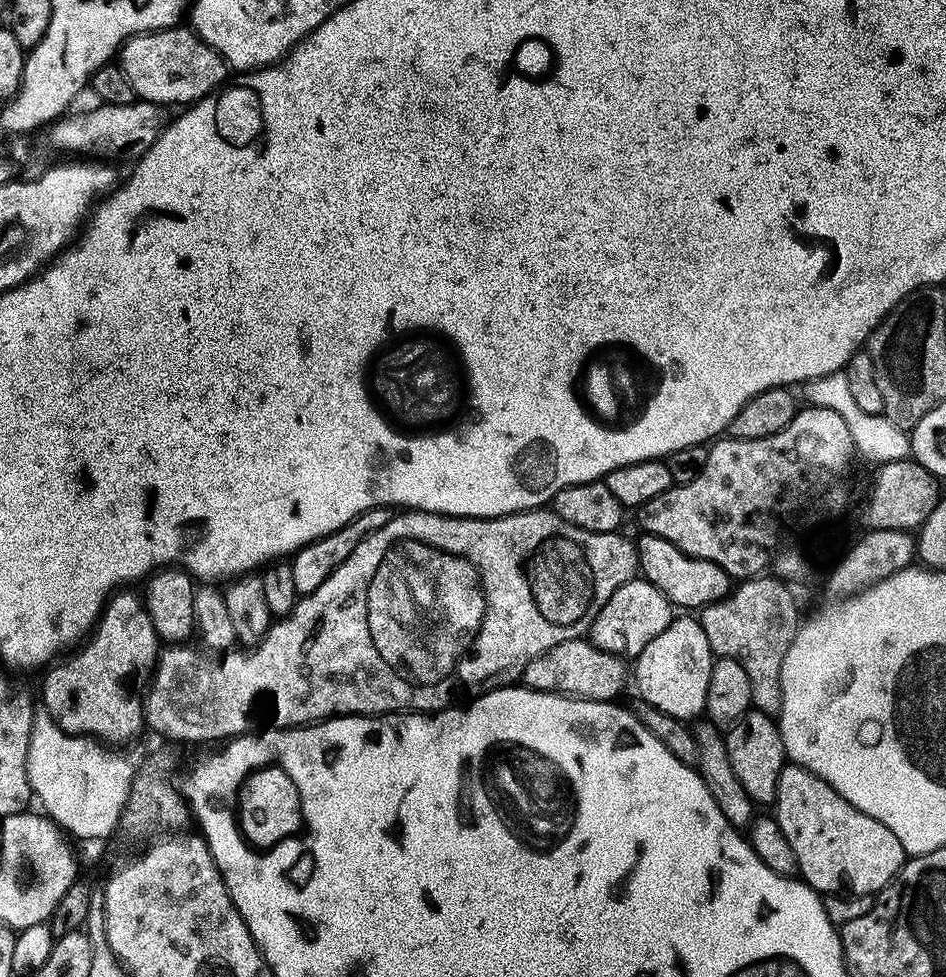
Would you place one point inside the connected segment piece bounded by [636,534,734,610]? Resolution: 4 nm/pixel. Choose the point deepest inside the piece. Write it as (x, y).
(687, 582)

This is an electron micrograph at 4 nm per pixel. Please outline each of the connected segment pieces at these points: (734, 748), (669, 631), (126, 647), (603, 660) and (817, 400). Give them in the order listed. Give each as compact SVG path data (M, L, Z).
M749 710L737 724L727 729L724 741L726 754L730 754L730 766L734 766L734 774L738 774L738 782L742 782L748 797L757 805L775 805L778 778L786 763L779 723L764 712Z
M675 617L668 624L666 630L662 634L658 634L658 638L654 638L654 642L650 642L646 646L646 649L642 650L640 656L635 657L634 684L636 680L640 692L639 697L643 701L681 721L686 722L698 714L701 715L704 712L706 692L709 690L710 670L712 669L713 659L712 651L706 639L706 632L702 630L699 619L695 617Z
M132 590L117 591L104 605L103 613L87 639L68 654L73 656L65 655L57 659L43 673L44 685L40 688L40 696L44 699L42 708L49 712L50 718L61 730L72 736L92 737L108 746L127 745L127 740L132 740L140 731L145 731L142 693L149 683L150 673L161 647L162 641L156 635L154 622L150 622L150 614L144 607L143 599L137 593L135 596Z
M581 638L579 640L567 640L566 642L558 642L558 646L550 646L550 650L546 650L542 654L538 654L538 658L534 658L524 668L522 684L525 688L533 688L535 692L553 692L559 696L572 696L576 700L606 700L609 702L617 699L616 695L624 688L624 683L629 683L630 668L626 665L625 657L615 656L606 650L598 650L598 646L594 646L591 639Z
M832 372L829 375L822 375L818 379L805 381L802 386L805 400L811 407L820 409L830 409L837 411L846 426L849 427L851 440L856 446L856 452L872 462L881 464L886 461L900 461L911 457L911 437L909 433L898 430L883 413L878 415L867 414L866 410L859 409L855 404L855 399L851 395L850 385L844 372Z

